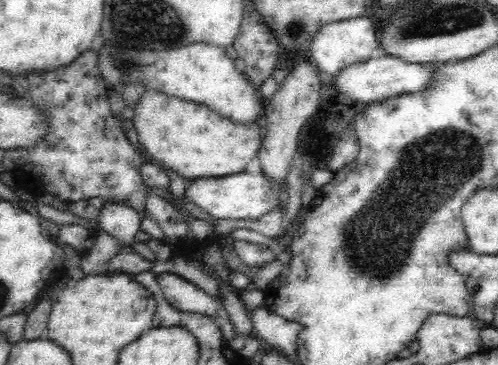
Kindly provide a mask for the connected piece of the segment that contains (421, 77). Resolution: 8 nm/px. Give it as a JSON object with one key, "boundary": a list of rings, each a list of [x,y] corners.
{"boundary":[[[387,54],[382,57],[369,58],[366,62],[350,64],[335,77],[333,85],[346,98],[356,102],[378,102],[400,94],[408,94],[424,90],[429,86],[437,64],[406,62],[394,55]]]}

